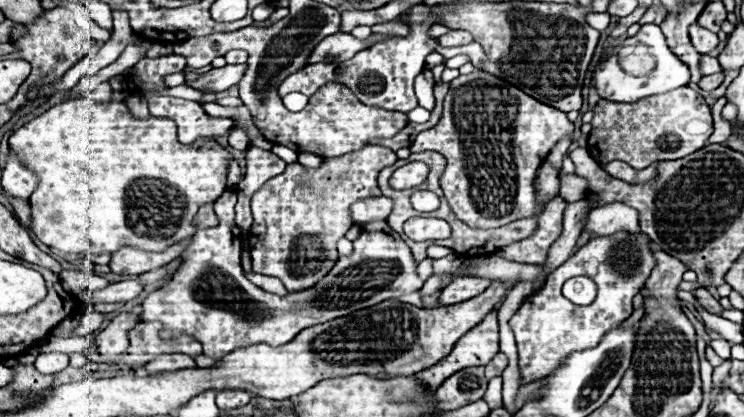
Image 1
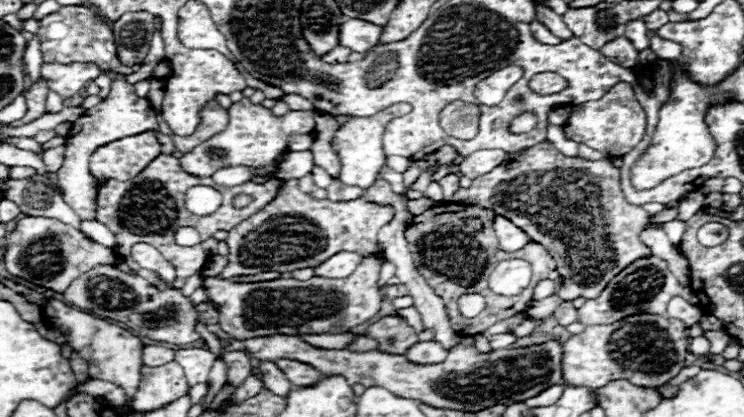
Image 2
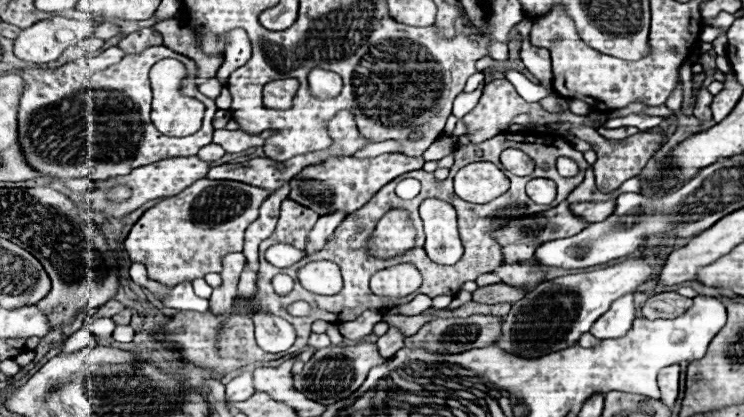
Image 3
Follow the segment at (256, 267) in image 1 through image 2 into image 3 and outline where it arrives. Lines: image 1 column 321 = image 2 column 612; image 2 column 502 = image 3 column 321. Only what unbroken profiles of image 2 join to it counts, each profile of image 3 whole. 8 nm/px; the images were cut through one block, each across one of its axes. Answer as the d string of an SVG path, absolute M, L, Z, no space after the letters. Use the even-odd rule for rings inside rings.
M380 154L376 158L328 158L318 166L306 166L302 174L296 174L290 180L290 196L294 202L314 210L316 214L332 214L334 210L346 210L352 214L362 208L370 198L394 178L420 170L424 166L424 158L410 158L404 154Z

